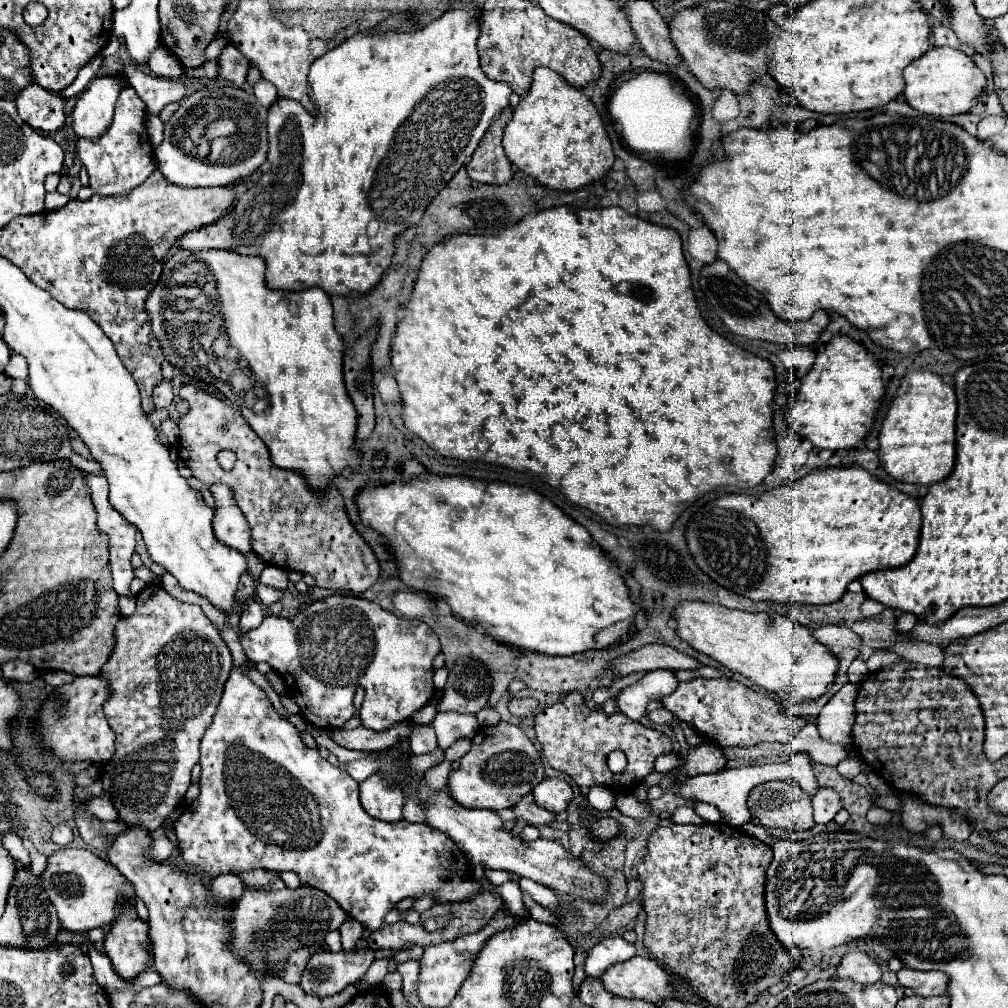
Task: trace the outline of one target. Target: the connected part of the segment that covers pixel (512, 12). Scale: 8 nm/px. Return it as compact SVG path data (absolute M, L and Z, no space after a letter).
M527 2L523 8L507 6L483 12L483 28L477 48L483 72L491 80L509 84L519 96L527 94L531 72L539 66L555 70L575 88L581 88L601 76L599 58L589 40L579 30L549 18L541 6L533 2Z

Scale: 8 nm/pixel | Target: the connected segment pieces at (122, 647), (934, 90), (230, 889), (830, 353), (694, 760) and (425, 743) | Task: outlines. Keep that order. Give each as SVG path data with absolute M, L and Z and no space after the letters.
M149 584L137 594L137 610L117 622L115 648L99 674L109 688L103 714L117 734L115 756L101 766L101 784L121 822L145 826L153 832L181 804L191 786L191 770L199 762L201 736L213 720L231 668L233 660L227 644L199 606L179 602L161 584Z
M931 48L923 58L913 60L905 72L905 90L903 96L911 108L929 116L953 116L969 112L969 108L983 94L987 82L983 72L973 64L973 60L955 48Z
M227 874L227 876L219 876L209 884L209 894L219 900L219 902L235 902L241 898L245 886L241 882L241 878L237 874Z
M835 334L825 348L817 352L811 370L800 381L797 398L785 412L789 426L815 448L855 448L871 430L885 392L879 360L853 338Z
M703 742L689 750L689 758L683 768L683 774L687 774L687 776L713 774L713 772L723 770L725 766L727 766L727 758L721 752L721 748L711 742Z
M417 726L411 734L411 752L413 754L431 754L437 748L435 730L429 726Z

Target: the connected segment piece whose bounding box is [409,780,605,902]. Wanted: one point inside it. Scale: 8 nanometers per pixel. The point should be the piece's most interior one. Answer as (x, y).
(479, 833)

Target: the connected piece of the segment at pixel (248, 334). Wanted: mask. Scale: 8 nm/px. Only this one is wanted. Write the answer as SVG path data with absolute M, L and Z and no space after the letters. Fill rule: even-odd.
M177 250L163 264L161 278L145 300L145 310L149 314L153 336L159 344L167 344L165 360L181 374L221 392L235 404L235 408L239 406L241 416L267 444L275 466L303 472L311 488L323 490L343 468L361 464L361 456L355 450L357 416L343 384L343 340L333 328L331 300L323 290L317 286L303 292L267 288L265 260L259 256L239 256L237 252L227 250ZM179 290L205 290L205 320L215 304L217 322L205 322L205 342L185 342L185 334L195 334L197 328L193 328L193 322L187 324L173 308ZM187 350L205 350L205 356L185 356Z

